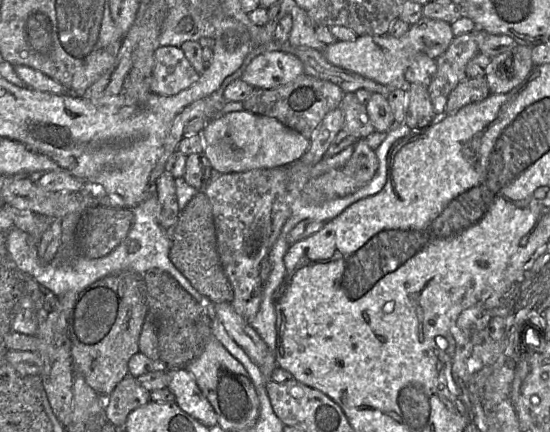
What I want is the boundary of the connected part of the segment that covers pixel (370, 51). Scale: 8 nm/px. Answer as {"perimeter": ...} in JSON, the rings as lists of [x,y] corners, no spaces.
{"perimeter":[[[422,17],[401,37],[360,35],[354,41],[336,41],[325,47],[322,54],[333,65],[355,72],[387,87],[405,86],[404,75],[412,57],[424,53],[436,59],[450,46],[454,34],[445,21]]]}

